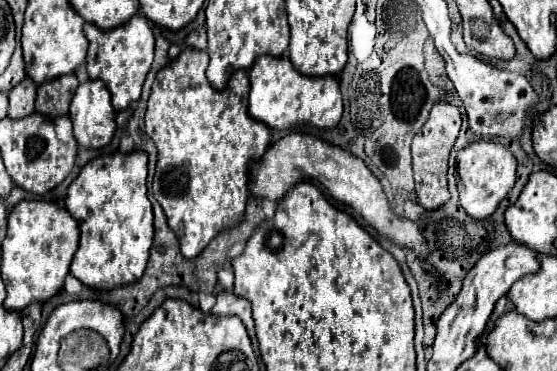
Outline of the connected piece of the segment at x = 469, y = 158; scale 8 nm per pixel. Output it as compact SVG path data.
M476 141L470 147L458 153L458 169L456 169L460 205L472 219L488 219L500 205L502 199L510 193L516 181L516 159L512 153L492 141Z

